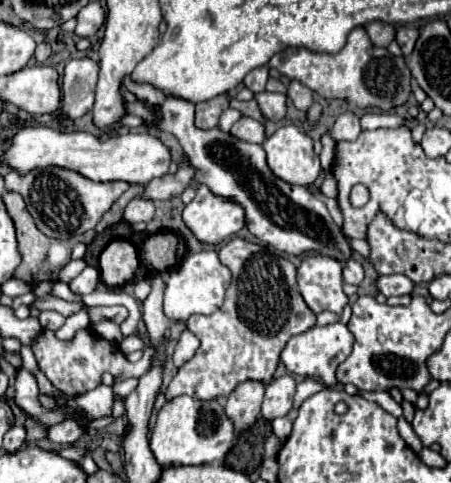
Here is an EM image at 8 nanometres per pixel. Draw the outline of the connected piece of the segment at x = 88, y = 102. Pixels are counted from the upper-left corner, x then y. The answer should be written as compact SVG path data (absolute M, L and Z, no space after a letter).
M71 59L63 73L63 111L69 117L83 117L95 101L99 65L91 59Z

